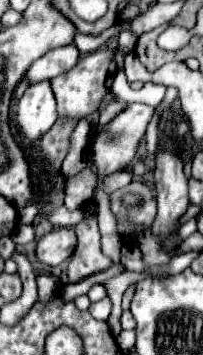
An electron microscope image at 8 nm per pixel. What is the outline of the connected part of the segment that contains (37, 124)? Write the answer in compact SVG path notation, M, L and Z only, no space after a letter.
M50 80L32 84L20 98L16 114L18 114L16 120L26 138L36 140L36 138L44 136L58 120Z

